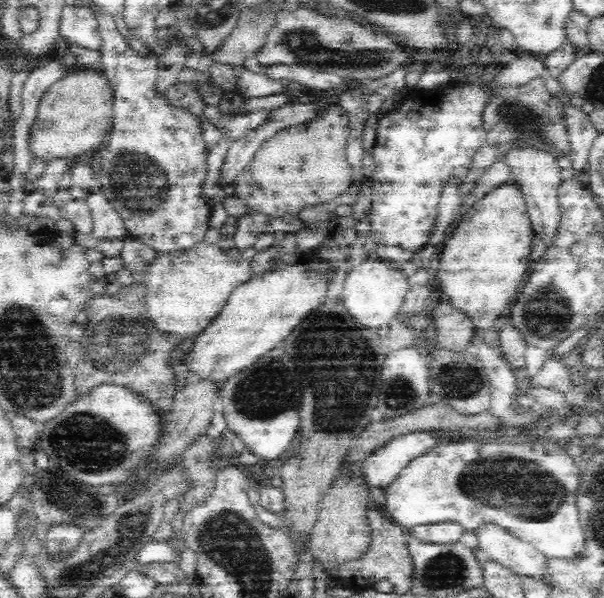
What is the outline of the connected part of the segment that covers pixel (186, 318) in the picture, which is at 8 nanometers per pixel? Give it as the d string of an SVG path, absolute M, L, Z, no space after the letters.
M197 242L183 253L156 253L143 273L146 314L156 328L178 342L199 335L221 311L231 292L252 279L250 261L243 257L242 252L236 247L225 251L218 244Z

